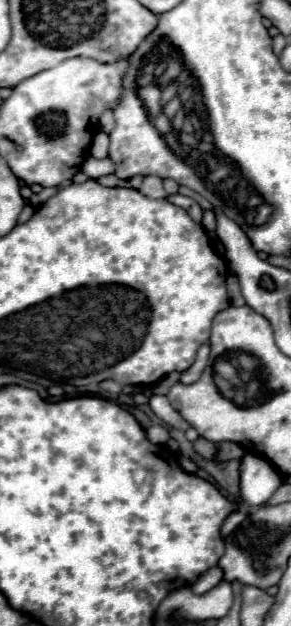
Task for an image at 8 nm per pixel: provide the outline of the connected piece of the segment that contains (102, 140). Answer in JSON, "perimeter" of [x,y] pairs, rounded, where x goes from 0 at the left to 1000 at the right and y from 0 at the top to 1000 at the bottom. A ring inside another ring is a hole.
{"perimeter":[[[340,211],[326,220],[320,220],[320,230],[313,230],[313,246],[326,252],[361,252],[368,249],[368,240],[375,240],[375,217],[361,211]]]}

